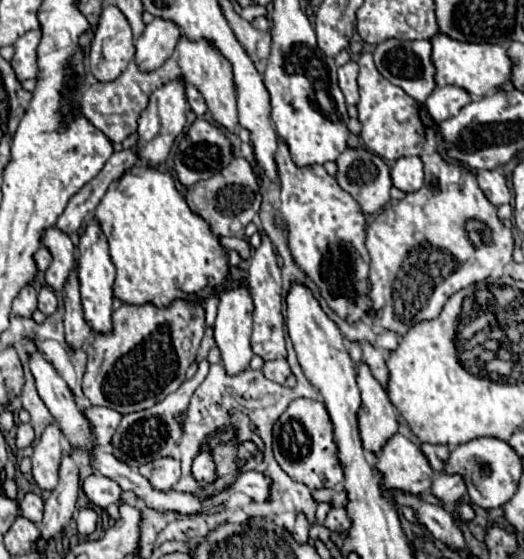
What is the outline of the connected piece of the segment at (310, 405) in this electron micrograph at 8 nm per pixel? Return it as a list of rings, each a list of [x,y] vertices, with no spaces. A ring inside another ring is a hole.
[[[295,399],[285,413],[273,425],[273,455],[279,467],[297,483],[305,483],[309,489],[335,487],[343,479],[343,469],[335,457],[333,425],[329,413],[321,401]]]

